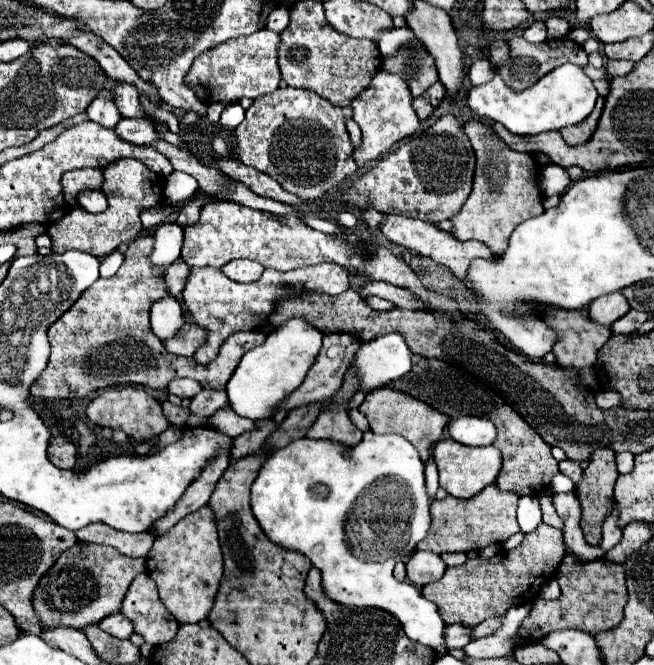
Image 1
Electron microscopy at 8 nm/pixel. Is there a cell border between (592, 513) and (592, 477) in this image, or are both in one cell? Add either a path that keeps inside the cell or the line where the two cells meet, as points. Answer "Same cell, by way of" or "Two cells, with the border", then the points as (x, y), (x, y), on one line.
Same cell, by way of (592, 495)

